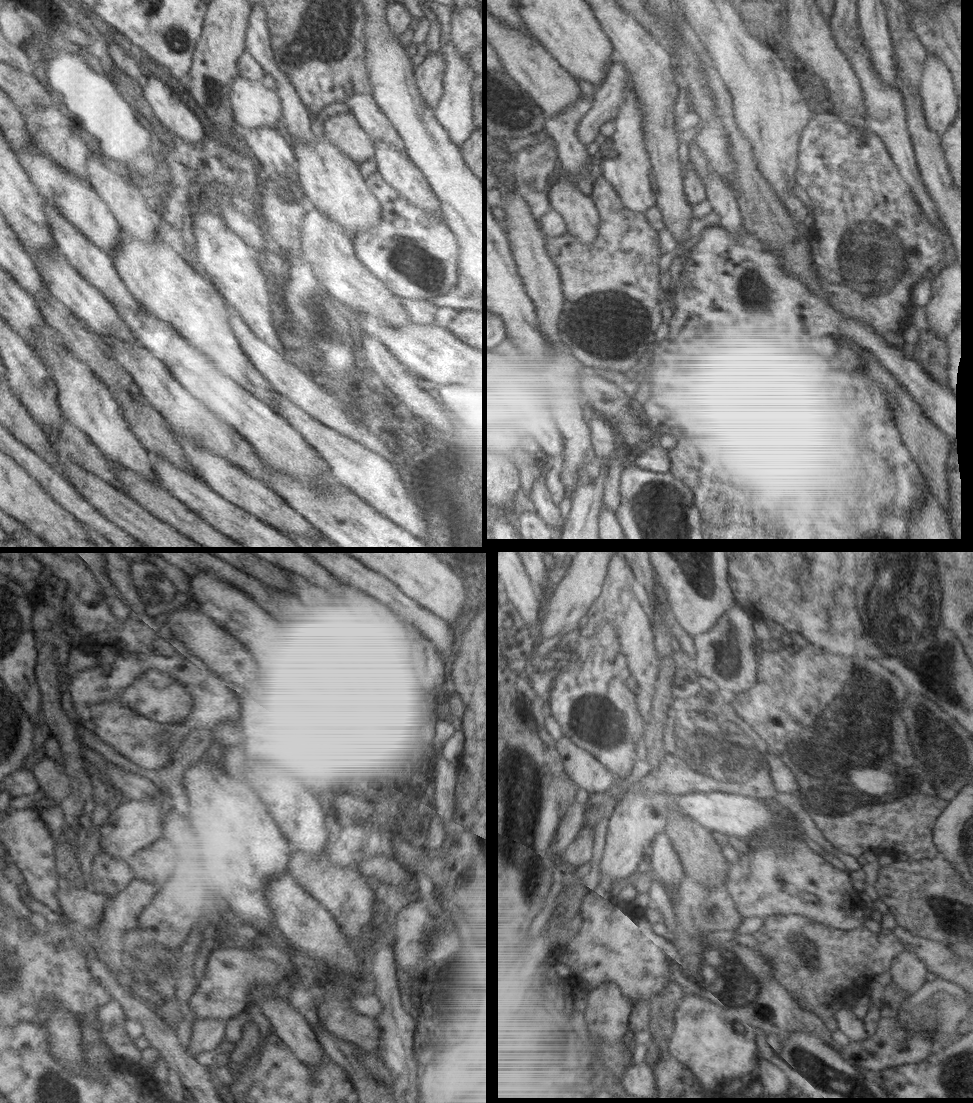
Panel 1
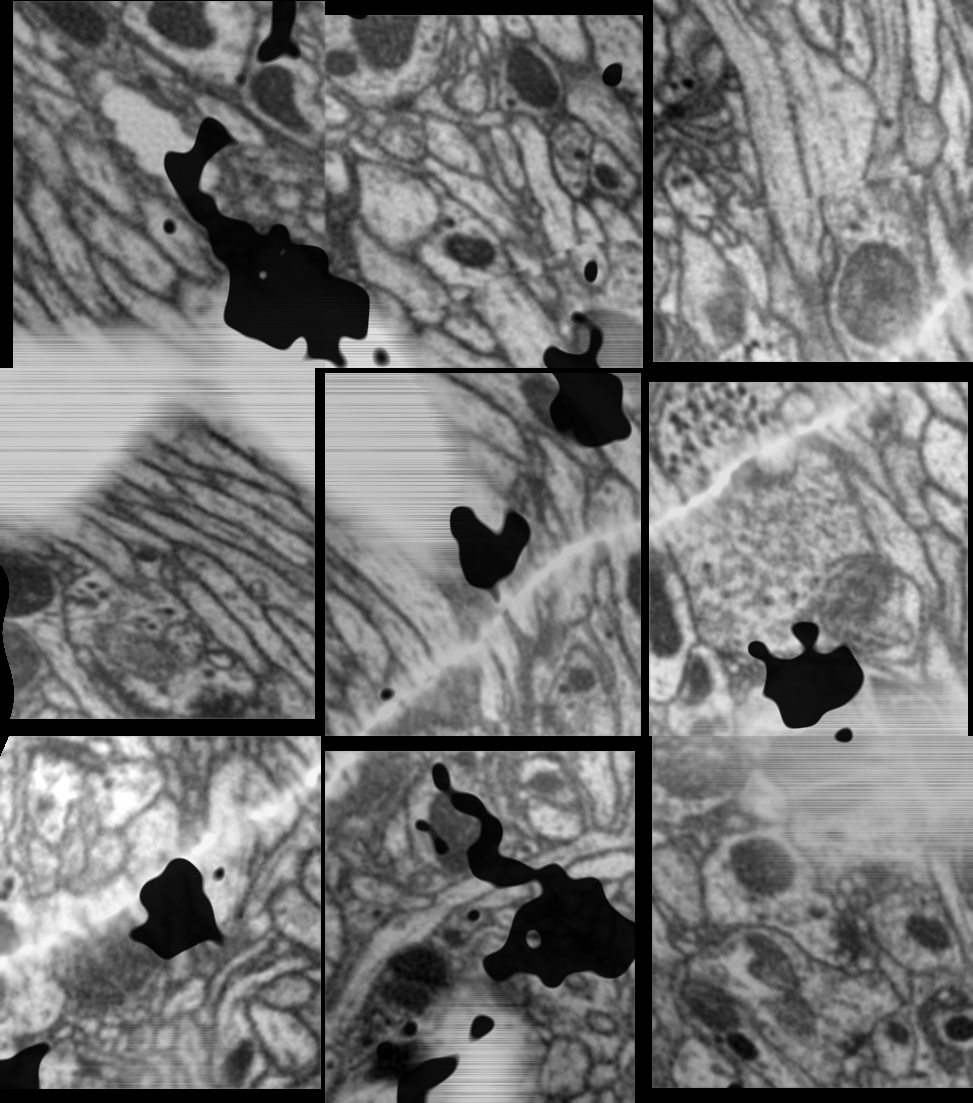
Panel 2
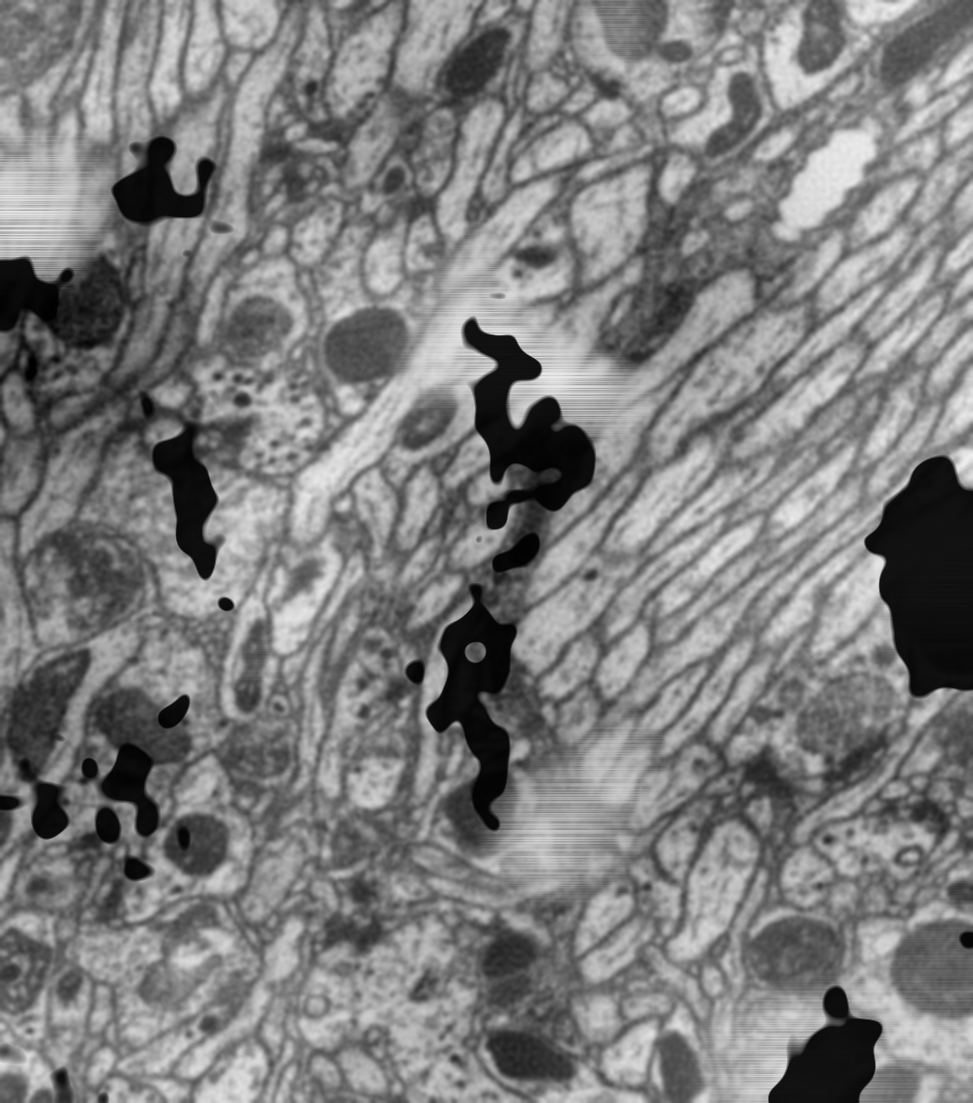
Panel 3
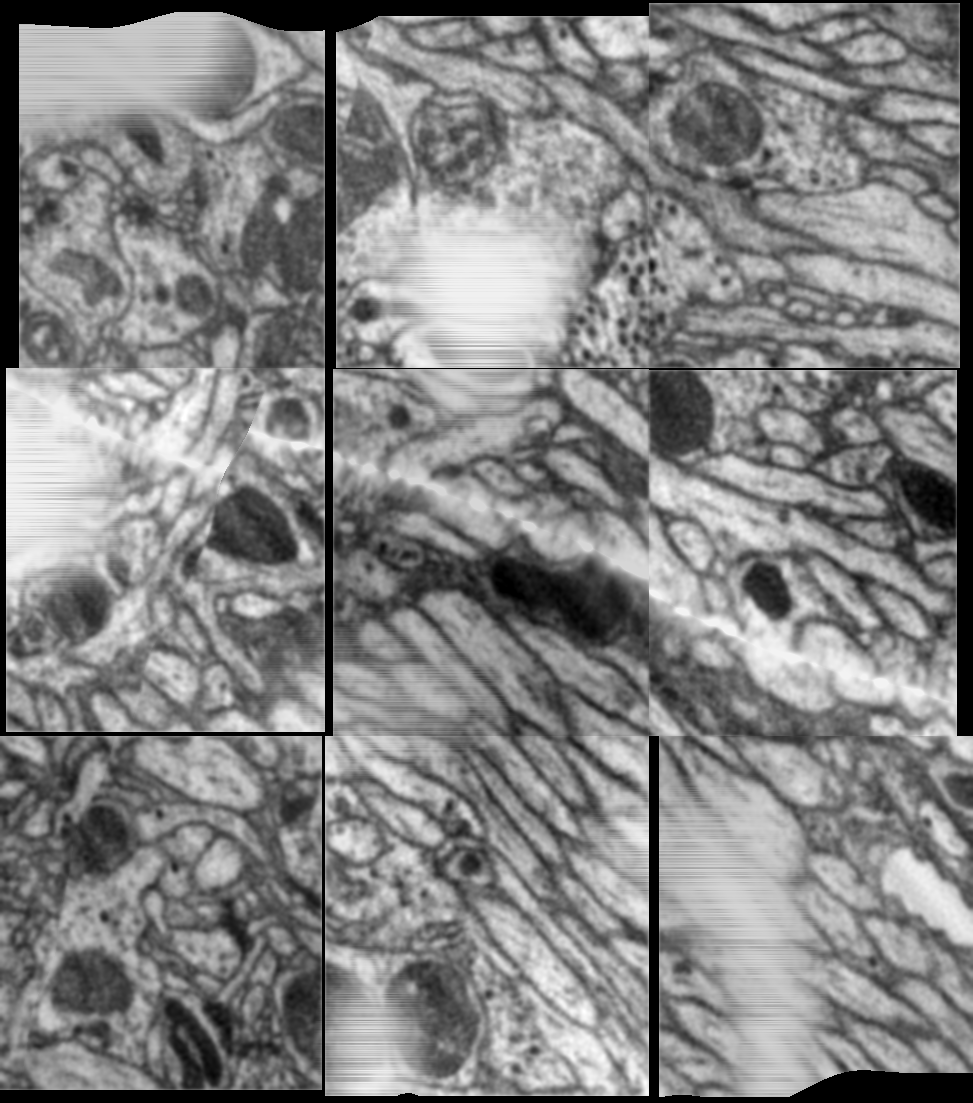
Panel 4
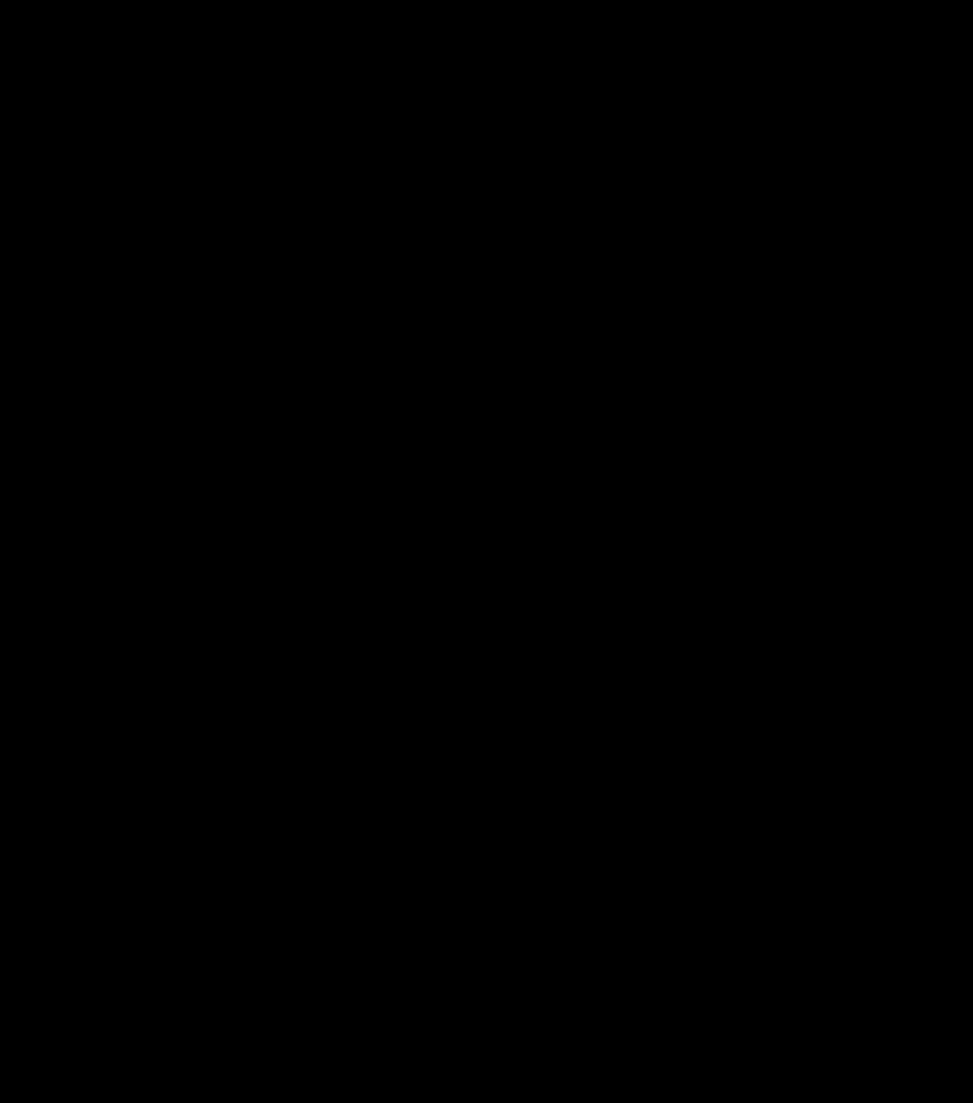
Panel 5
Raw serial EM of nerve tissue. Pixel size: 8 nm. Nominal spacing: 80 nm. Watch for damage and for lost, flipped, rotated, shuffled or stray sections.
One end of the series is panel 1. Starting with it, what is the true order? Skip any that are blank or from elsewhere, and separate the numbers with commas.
1, 4, 2, 3

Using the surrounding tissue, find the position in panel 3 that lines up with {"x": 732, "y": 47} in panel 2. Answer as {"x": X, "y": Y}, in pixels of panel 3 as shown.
{"x": 279, "y": 73}

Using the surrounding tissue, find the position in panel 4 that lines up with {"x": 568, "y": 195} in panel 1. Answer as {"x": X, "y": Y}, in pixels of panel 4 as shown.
{"x": 819, "y": 437}

